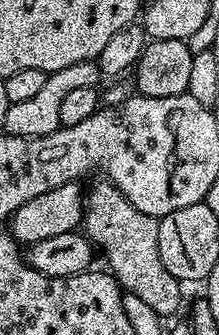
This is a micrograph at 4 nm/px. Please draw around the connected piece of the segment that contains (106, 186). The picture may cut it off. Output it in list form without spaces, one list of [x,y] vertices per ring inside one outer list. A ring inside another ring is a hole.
[[[101,181],[95,185],[84,199],[84,234],[99,252],[106,251],[106,259],[110,262],[109,270],[118,281],[118,286],[127,295],[140,297],[140,301],[163,317],[174,315],[182,307],[182,287],[183,284],[168,269],[164,269],[164,261],[160,261],[160,237],[158,236],[158,219],[148,213],[140,213],[128,197],[120,191],[115,183]]]

